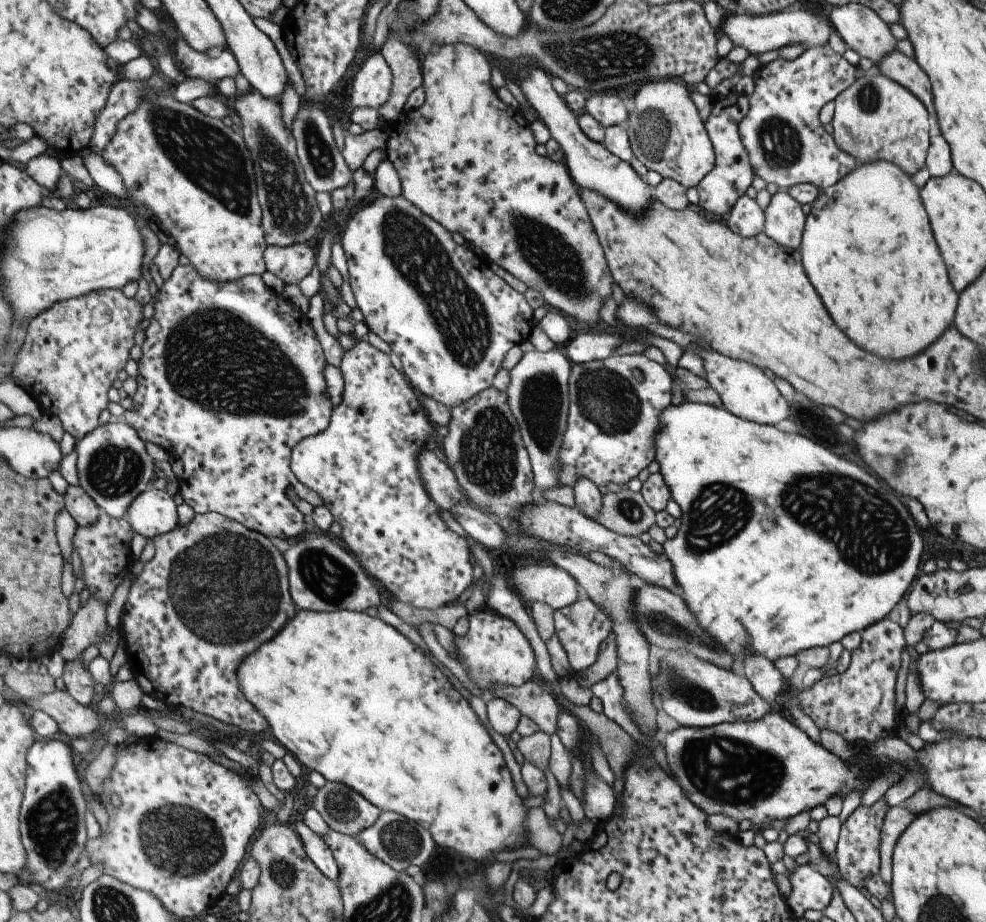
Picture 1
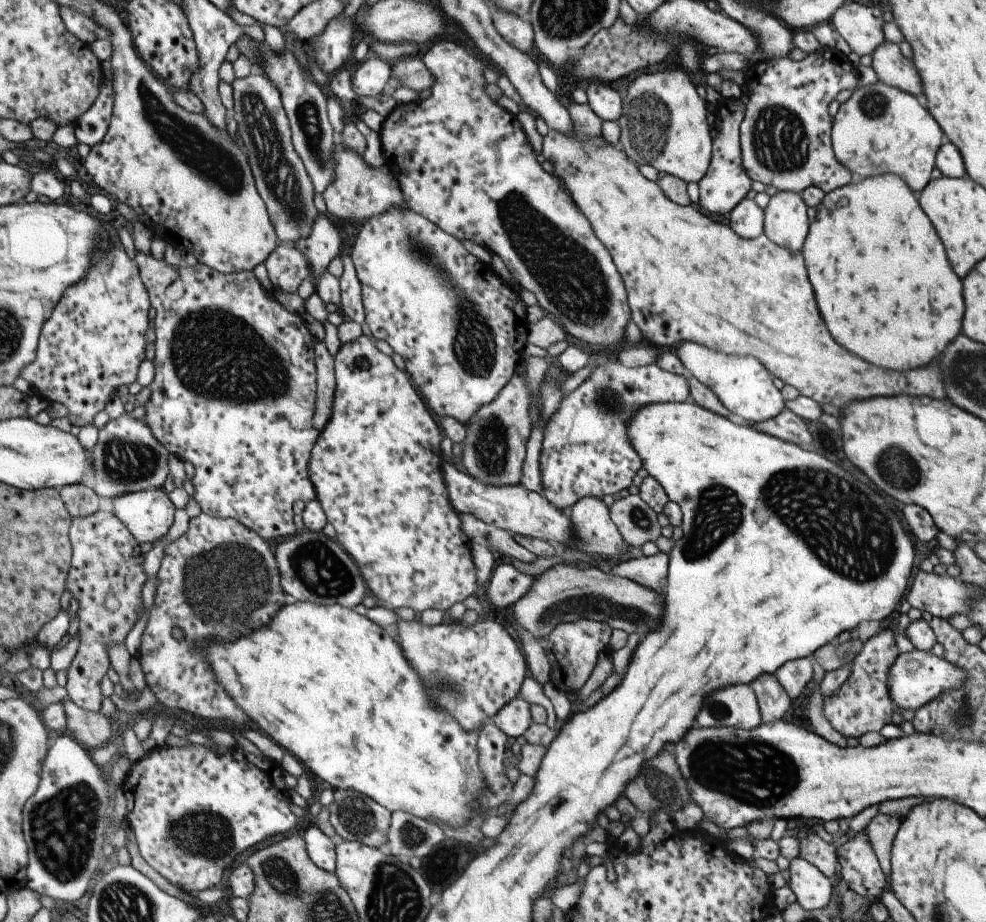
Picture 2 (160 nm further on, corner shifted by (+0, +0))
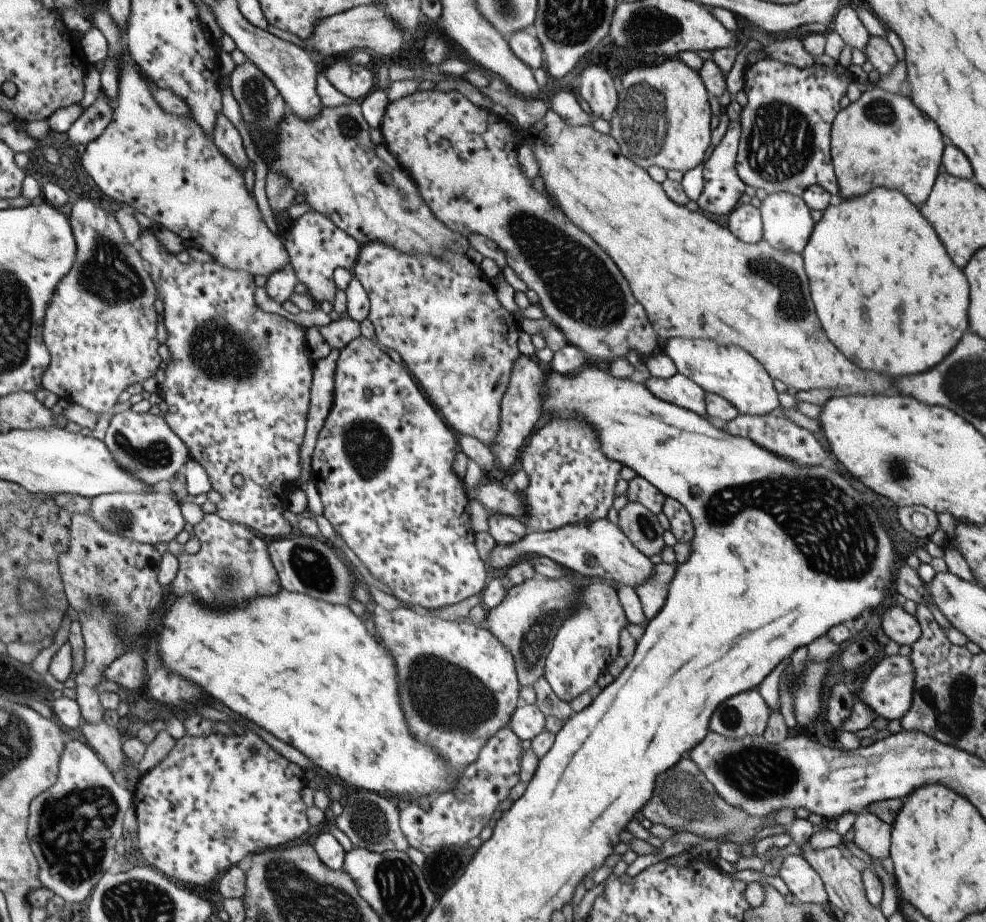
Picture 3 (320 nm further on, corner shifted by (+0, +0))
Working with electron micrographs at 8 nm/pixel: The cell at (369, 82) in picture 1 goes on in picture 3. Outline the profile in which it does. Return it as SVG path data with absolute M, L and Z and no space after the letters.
M345 59L327 65L322 73L330 82L330 86L333 86L337 92L340 92L343 96L346 96L353 101L359 101L374 88L373 74L371 74L367 68L364 68L364 66L348 63Z

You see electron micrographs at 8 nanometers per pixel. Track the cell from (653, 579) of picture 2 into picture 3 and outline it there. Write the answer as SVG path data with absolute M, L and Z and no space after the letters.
M660 563L654 566L654 574L641 586L634 589L646 620L651 620L662 609L666 599L667 586L676 573L678 563Z

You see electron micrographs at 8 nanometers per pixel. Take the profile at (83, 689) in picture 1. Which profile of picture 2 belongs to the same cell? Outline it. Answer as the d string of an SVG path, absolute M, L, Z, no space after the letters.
M95 511L84 517L72 517L68 528L71 547L70 567L64 589L78 608L79 646L66 668L64 687L67 700L89 712L99 711L102 698L100 682L111 667L106 647L123 643L141 608L141 587L146 578L139 543L110 511Z

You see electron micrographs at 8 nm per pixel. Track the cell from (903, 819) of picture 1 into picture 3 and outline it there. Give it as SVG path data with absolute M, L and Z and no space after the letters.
M861 810L851 825L851 842L871 859L889 857L890 824L881 822L874 814Z

